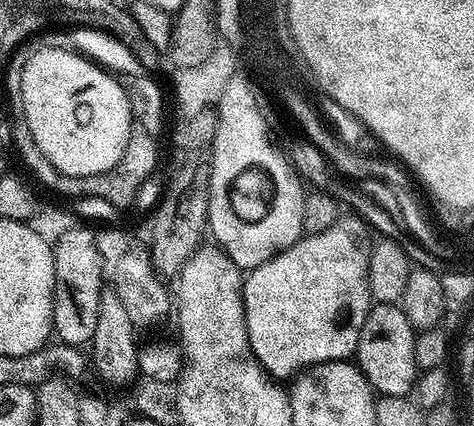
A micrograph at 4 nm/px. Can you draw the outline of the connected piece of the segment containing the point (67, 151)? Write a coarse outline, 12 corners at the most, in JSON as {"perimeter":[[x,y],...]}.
{"perimeter":[[79,53],[19,72],[38,151],[75,177],[113,169],[134,128],[119,80]]}

